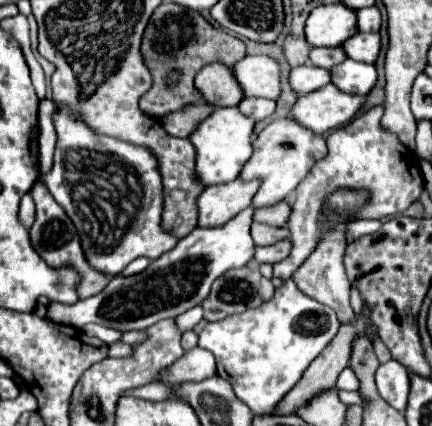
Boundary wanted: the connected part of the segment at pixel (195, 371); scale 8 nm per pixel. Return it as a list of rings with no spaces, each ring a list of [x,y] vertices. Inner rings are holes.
[[[193,348],[191,352],[185,352],[167,372],[163,372],[165,384],[179,384],[185,380],[205,380],[215,376],[215,358],[211,352],[203,348]]]

